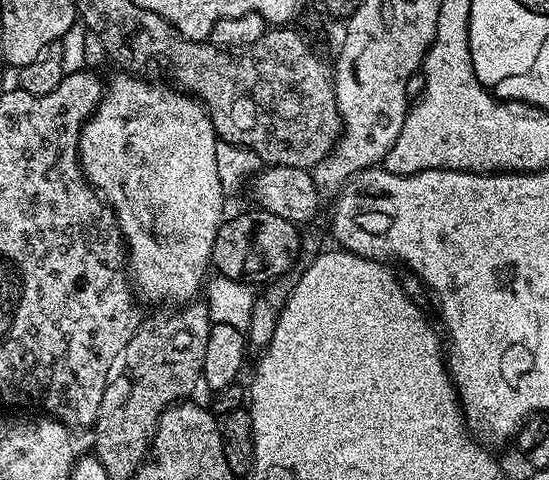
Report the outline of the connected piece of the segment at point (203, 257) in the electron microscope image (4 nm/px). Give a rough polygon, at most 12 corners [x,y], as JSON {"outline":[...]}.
{"outline":[[119,71],[78,134],[137,295],[181,306],[228,203],[210,113]]}

